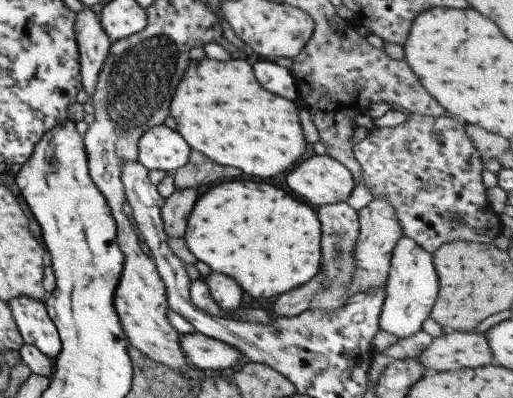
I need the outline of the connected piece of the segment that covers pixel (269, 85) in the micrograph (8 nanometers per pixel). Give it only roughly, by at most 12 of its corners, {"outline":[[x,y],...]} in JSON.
{"outline":[[271,59],[256,61],[254,74],[268,92],[294,100],[296,79]]}

